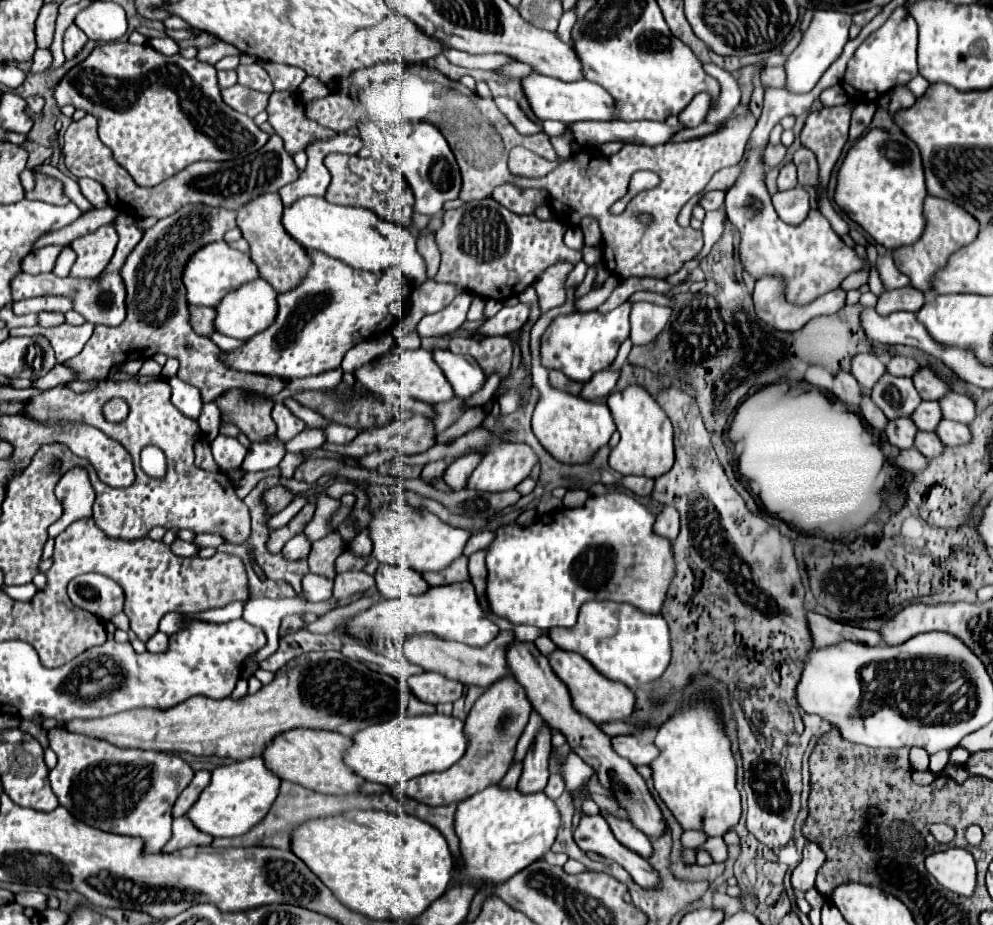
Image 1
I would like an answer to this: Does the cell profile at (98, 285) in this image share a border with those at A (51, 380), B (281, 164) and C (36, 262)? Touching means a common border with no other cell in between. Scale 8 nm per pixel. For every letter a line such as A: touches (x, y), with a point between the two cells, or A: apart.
A: apart
B: touches (127, 214)
C: touches (34, 274)

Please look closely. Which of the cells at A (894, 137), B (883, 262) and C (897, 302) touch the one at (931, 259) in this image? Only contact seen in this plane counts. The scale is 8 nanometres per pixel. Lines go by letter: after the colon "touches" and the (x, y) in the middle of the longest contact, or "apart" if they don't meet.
A: touches (923, 230)
B: touches (899, 269)
C: touches (919, 290)

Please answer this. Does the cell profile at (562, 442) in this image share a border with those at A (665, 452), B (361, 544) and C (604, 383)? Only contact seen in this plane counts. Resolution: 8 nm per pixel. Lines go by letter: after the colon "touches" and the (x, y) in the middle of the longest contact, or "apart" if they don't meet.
A: touches (610, 414)
B: apart
C: touches (590, 399)

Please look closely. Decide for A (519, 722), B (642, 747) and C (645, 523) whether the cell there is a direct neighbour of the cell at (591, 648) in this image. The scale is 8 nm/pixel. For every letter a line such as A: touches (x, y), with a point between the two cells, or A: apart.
A: apart
B: apart
C: touches (603, 600)

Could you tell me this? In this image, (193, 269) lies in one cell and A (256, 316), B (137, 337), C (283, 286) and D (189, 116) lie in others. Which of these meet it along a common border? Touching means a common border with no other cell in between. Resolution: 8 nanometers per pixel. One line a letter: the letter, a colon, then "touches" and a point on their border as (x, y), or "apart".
A: touches (236, 289)
B: touches (187, 263)
C: touches (255, 265)
D: apart

